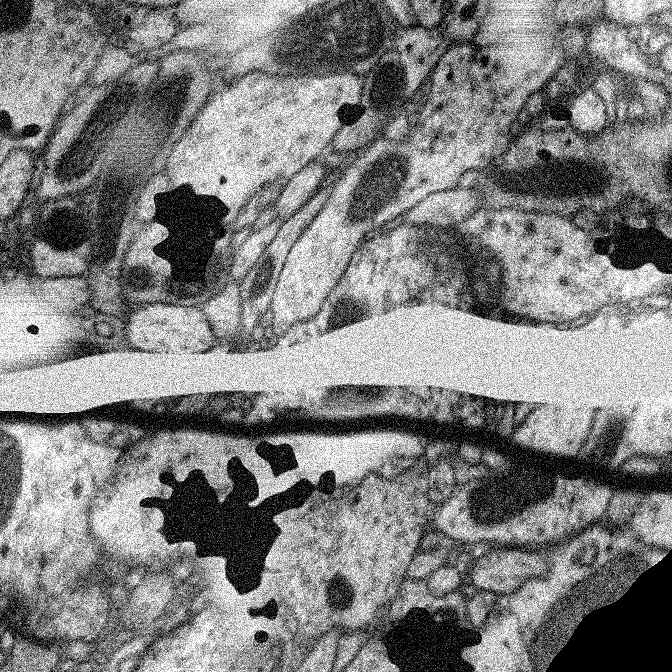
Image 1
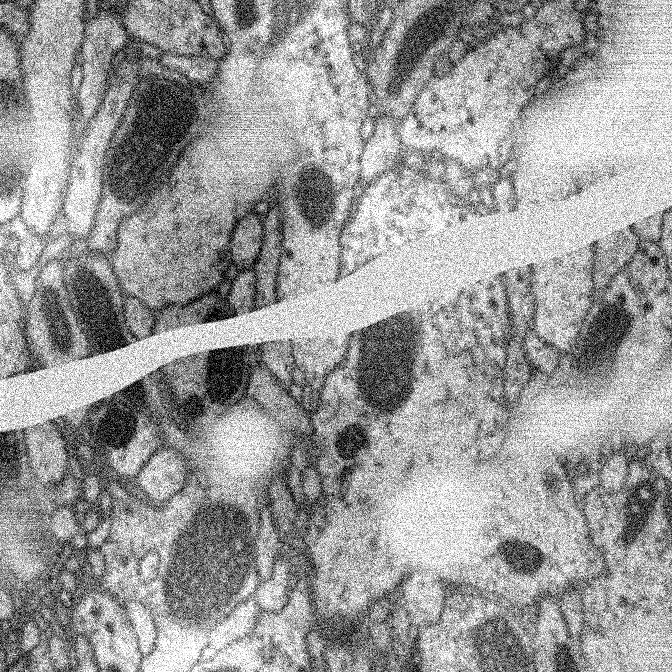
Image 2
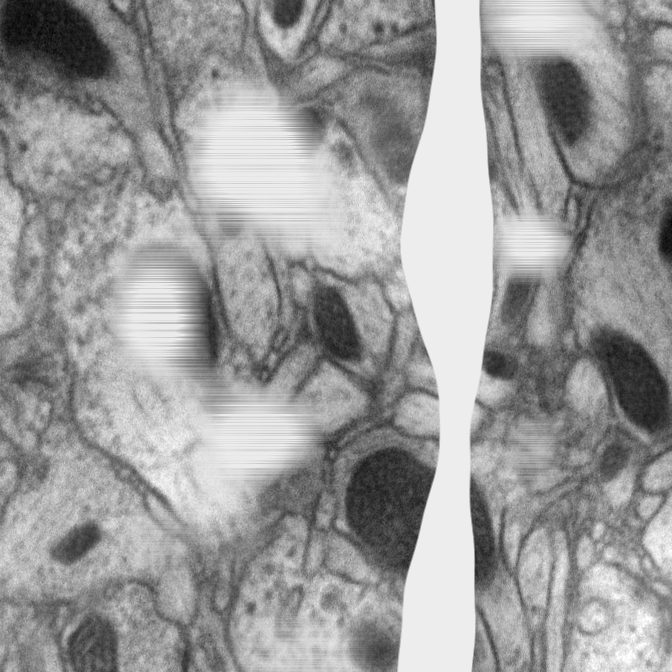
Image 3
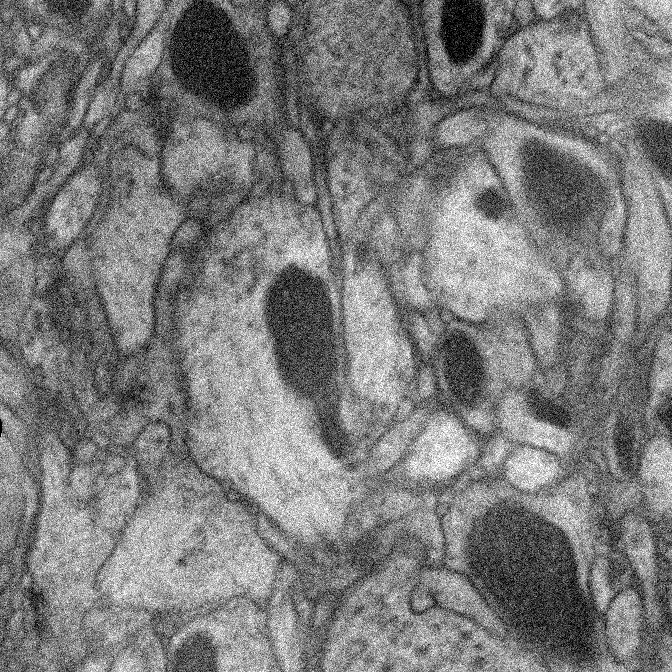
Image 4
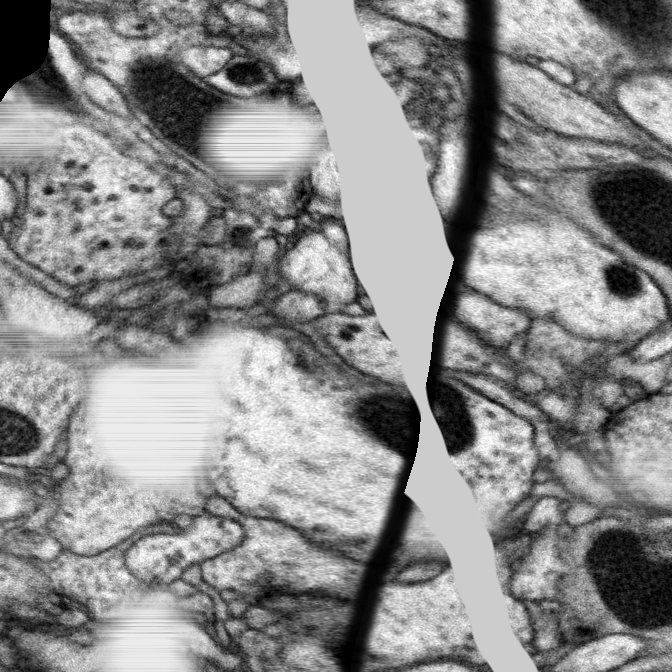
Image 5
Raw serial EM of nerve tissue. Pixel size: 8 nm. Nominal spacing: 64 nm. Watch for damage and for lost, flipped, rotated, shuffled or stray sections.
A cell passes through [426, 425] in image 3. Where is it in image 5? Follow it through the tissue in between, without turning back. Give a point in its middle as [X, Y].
[329, 175]

